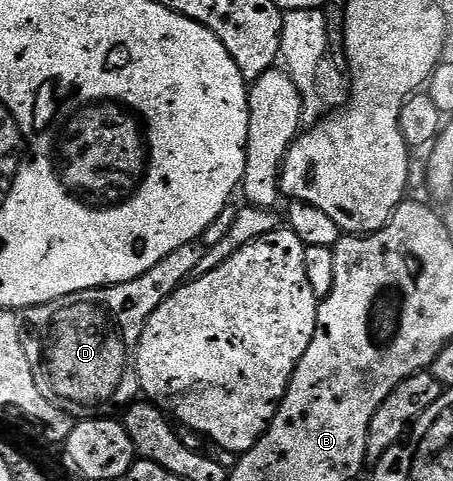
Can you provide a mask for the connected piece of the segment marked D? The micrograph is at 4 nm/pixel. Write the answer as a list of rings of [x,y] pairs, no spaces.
[[[195,244],[178,247],[178,251],[170,251],[170,255],[150,267],[150,271],[138,275],[138,279],[102,289],[78,291],[45,305],[34,305],[23,310],[26,359],[30,359],[30,371],[34,371],[38,391],[42,391],[42,395],[46,395],[54,407],[64,413],[71,413],[76,419],[112,415],[115,414],[112,413],[115,409],[120,411],[131,405],[141,392],[140,380],[136,374],[136,348],[142,339],[142,331],[154,310],[162,307],[164,300],[196,273],[198,259],[202,259],[203,254],[204,249]]]

